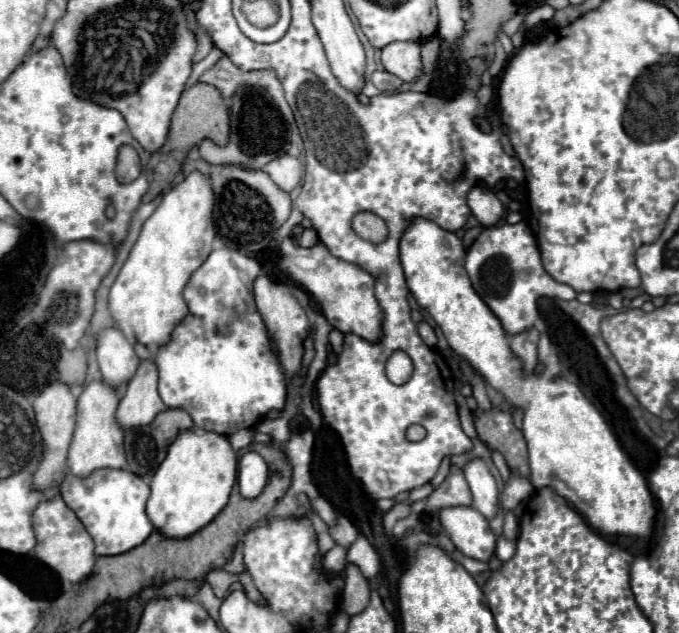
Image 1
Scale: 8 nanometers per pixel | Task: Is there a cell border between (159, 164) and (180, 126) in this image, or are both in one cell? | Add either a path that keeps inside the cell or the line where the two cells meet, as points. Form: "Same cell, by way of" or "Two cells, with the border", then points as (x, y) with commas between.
Same cell, by way of (178, 148)

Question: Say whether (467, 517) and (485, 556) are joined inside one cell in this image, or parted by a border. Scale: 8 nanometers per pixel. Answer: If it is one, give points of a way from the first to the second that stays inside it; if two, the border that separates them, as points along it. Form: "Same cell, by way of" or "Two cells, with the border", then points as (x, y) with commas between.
Same cell, by way of (490, 551)

